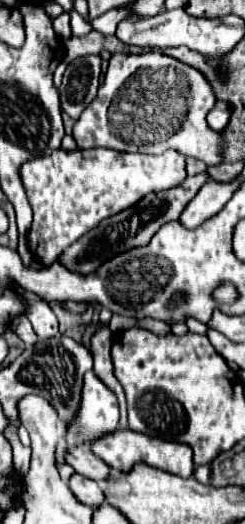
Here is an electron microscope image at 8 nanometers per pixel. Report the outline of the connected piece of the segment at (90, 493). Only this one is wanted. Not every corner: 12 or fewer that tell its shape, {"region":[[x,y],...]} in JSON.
{"region":[[82,474],[70,478],[70,490],[90,508],[104,504],[104,490]]}

